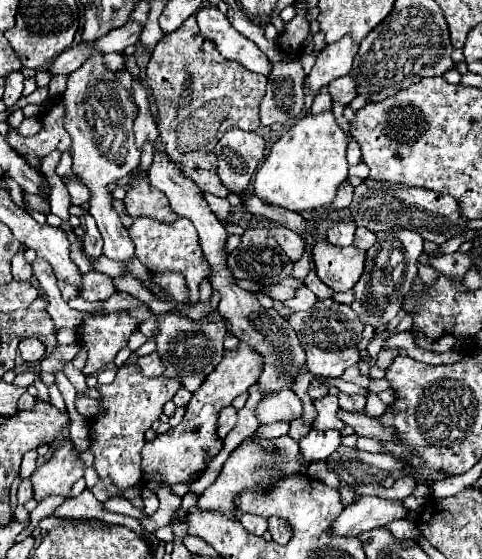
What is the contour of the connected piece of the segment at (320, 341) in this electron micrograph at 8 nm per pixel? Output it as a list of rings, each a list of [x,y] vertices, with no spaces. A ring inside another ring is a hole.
[[[336,300],[316,302],[308,312],[294,312],[290,316],[290,326],[296,330],[302,348],[306,352],[310,372],[318,376],[338,378],[346,368],[356,366],[360,362],[358,344],[362,340],[362,322],[356,318],[354,310],[346,304],[338,304]]]

